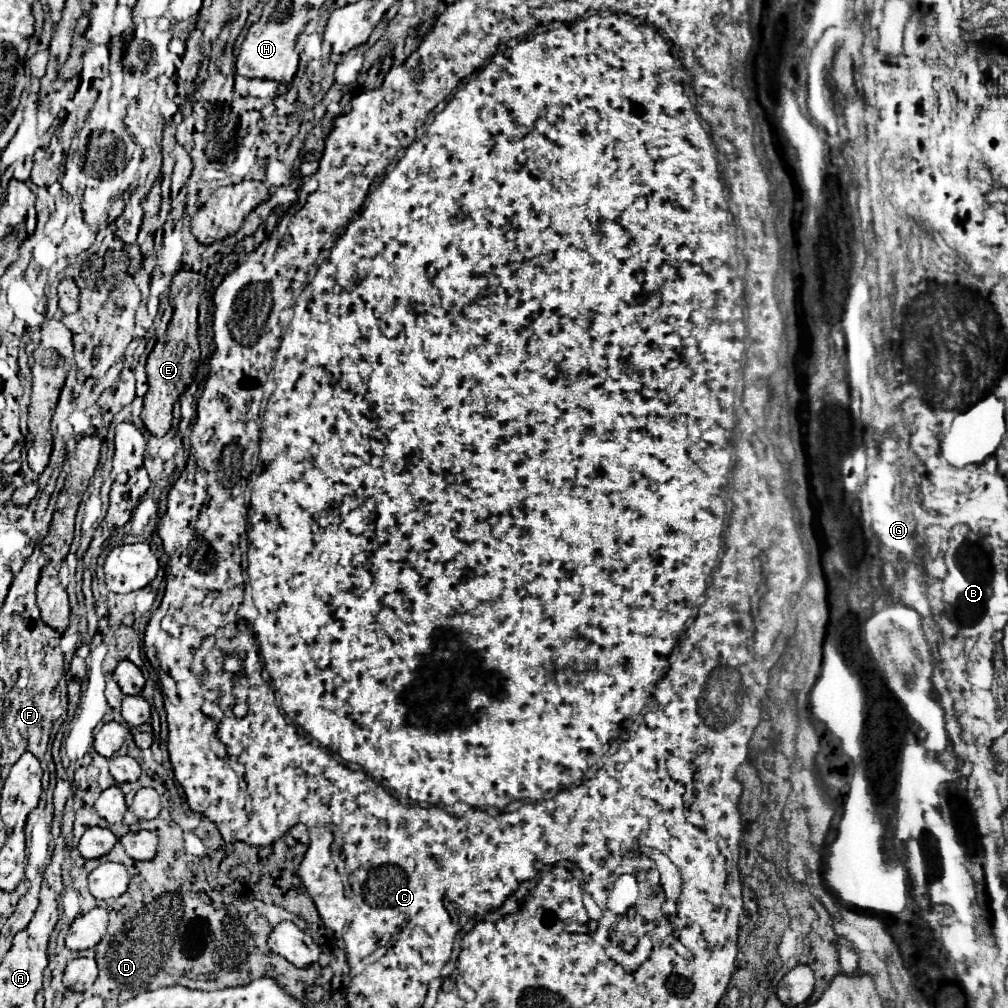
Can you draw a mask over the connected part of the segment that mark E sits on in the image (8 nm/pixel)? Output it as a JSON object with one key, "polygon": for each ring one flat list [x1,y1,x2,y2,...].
{"polygon":[[197,274,189,284,177,290,173,300,173,318,169,322,167,334,157,340,146,362,147,382,149,392,145,394,145,406,141,412,141,418,155,436,163,436,171,428,171,410,177,402,177,398,183,394,183,390,191,384,191,376,195,372,193,362,199,360,199,340,197,340,197,306,199,298,205,290,205,276]]}

